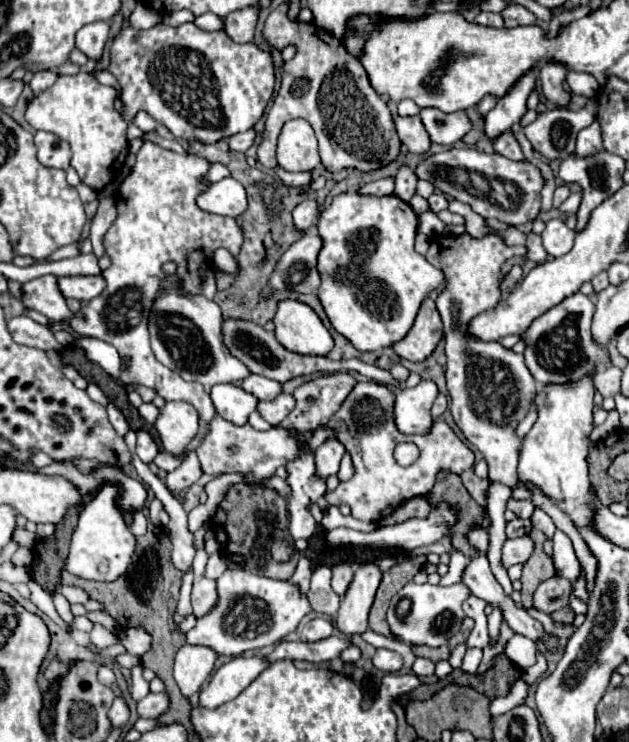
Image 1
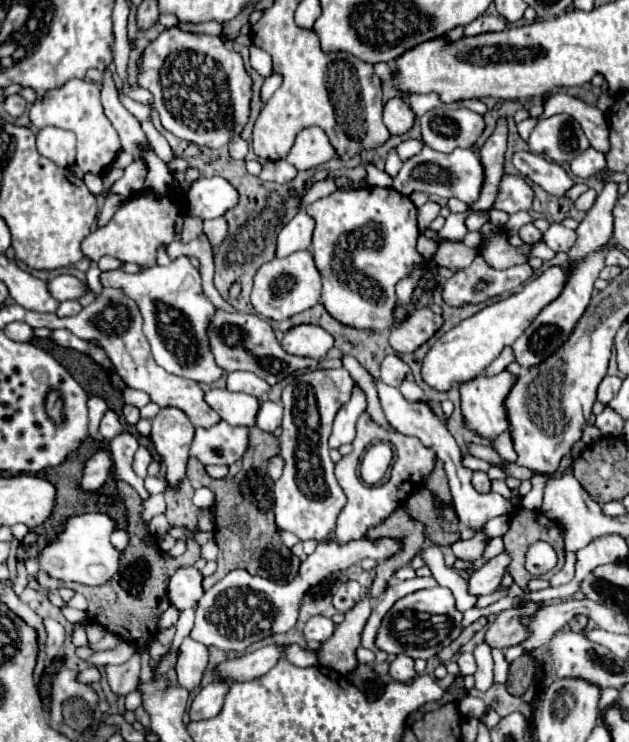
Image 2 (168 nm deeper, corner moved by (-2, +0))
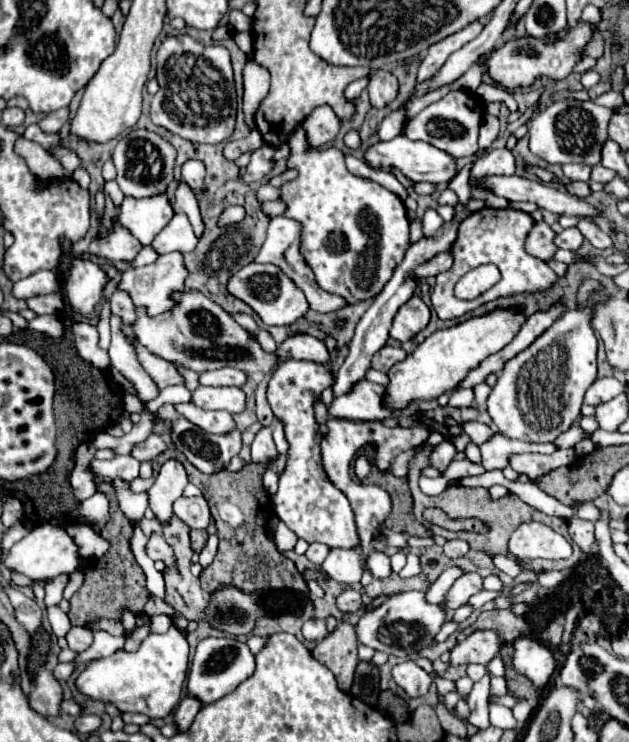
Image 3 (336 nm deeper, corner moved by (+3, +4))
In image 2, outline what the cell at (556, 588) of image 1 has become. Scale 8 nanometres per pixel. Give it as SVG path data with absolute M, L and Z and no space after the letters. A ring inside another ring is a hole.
M525 601L519 607L499 613L497 621L487 629L485 641L491 647L501 647L501 649L523 643L531 635L531 631L525 627L525 623L521 619L533 617L541 607L543 607L543 603L539 603L539 601Z

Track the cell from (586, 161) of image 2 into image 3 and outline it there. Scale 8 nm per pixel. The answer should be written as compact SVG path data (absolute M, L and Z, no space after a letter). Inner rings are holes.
M570 163L564 165L564 177L568 181L588 181L590 179L590 167L584 163Z

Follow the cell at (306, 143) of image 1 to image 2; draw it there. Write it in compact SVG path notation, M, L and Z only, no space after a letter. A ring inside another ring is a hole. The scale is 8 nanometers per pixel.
M305 127L297 133L295 143L287 155L287 161L299 169L313 169L327 163L335 155L325 131L321 127Z

